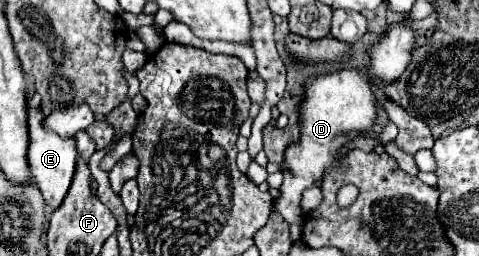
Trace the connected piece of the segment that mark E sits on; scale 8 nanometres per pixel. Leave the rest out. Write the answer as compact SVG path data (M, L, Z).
M28 105L28 121L26 121L28 123L28 137L30 137L28 153L26 153L28 169L30 169L32 179L36 181L38 189L42 191L48 209L54 211L64 201L64 195L68 193L68 187L72 183L78 151L76 151L76 139L64 139L64 137L56 135L54 131L44 129L42 121L44 121L44 113L40 111L40 107Z

